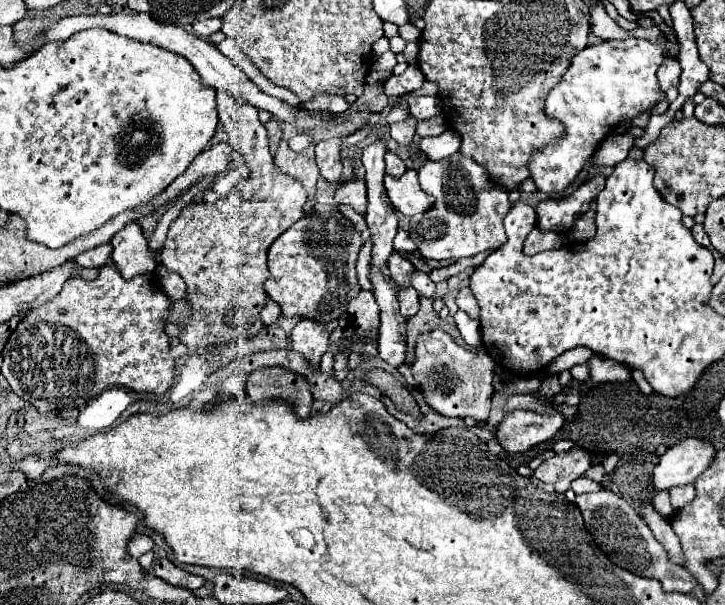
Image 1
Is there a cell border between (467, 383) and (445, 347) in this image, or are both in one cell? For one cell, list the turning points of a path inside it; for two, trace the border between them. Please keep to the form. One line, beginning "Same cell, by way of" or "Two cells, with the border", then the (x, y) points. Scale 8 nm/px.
Same cell, by way of (457, 364)

